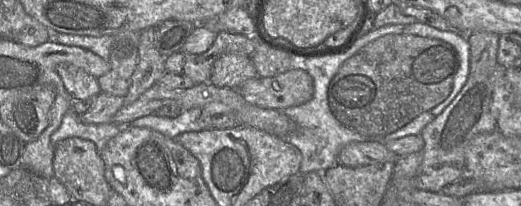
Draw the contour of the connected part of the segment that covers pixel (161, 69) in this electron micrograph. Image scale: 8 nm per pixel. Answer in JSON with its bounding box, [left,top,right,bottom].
[124,28,167,106]

